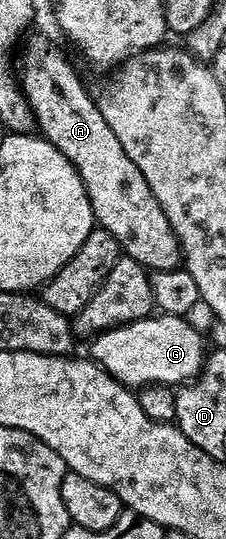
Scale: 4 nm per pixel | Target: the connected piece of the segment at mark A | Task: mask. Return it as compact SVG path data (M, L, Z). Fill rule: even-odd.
M29 36L21 41L22 61L16 64L22 93L34 115L37 131L80 174L97 227L108 230L119 249L151 273L179 267L183 258L176 234L164 210L160 210L156 194L144 182L140 166L124 154L116 134L112 134L112 126L104 122L97 99L89 94L69 60L48 37Z

